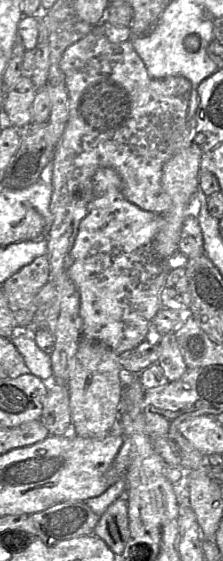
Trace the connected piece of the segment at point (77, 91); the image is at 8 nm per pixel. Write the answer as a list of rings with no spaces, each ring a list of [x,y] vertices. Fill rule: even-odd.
[[[101,23],[93,25],[86,36],[64,51],[60,68],[65,75],[69,113],[50,164],[49,180],[52,184],[50,212],[53,222],[48,234],[47,256],[50,263],[49,280],[55,287],[55,297],[46,314],[45,327],[55,341],[51,353],[53,377],[56,381],[67,384],[70,364],[82,337],[80,296],[68,276],[68,269],[72,264],[71,250],[80,222],[86,216],[88,205],[94,198],[94,175],[102,167],[114,169],[122,180],[122,194],[127,201],[145,211],[155,214],[165,213],[171,207],[171,198],[162,186],[162,169],[171,155],[182,147],[187,121],[192,117],[188,116],[188,109],[194,88],[190,80],[183,76],[159,79],[151,77],[131,41],[112,43],[106,37]]]

